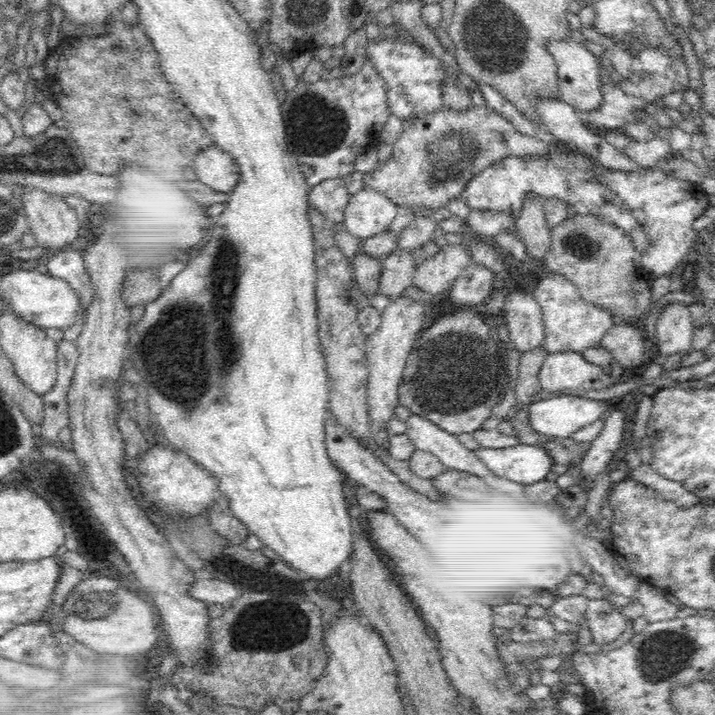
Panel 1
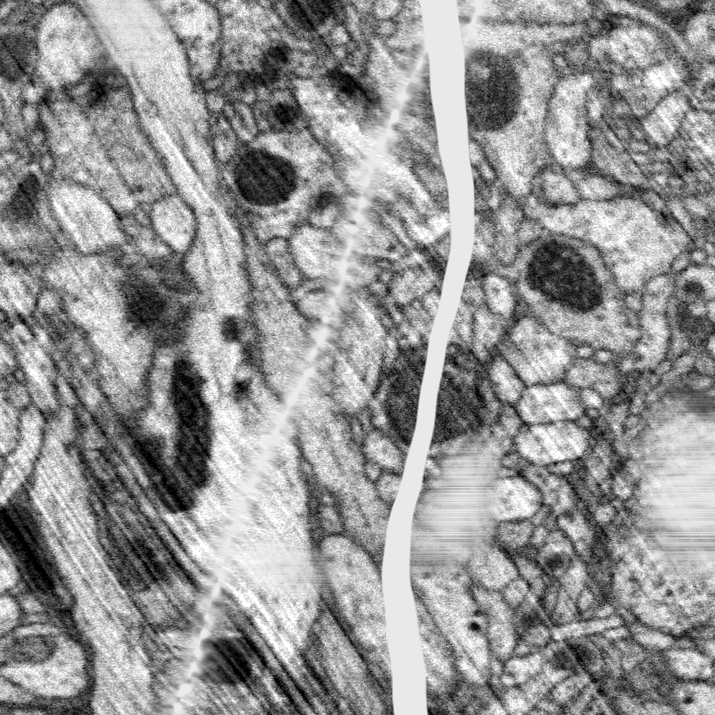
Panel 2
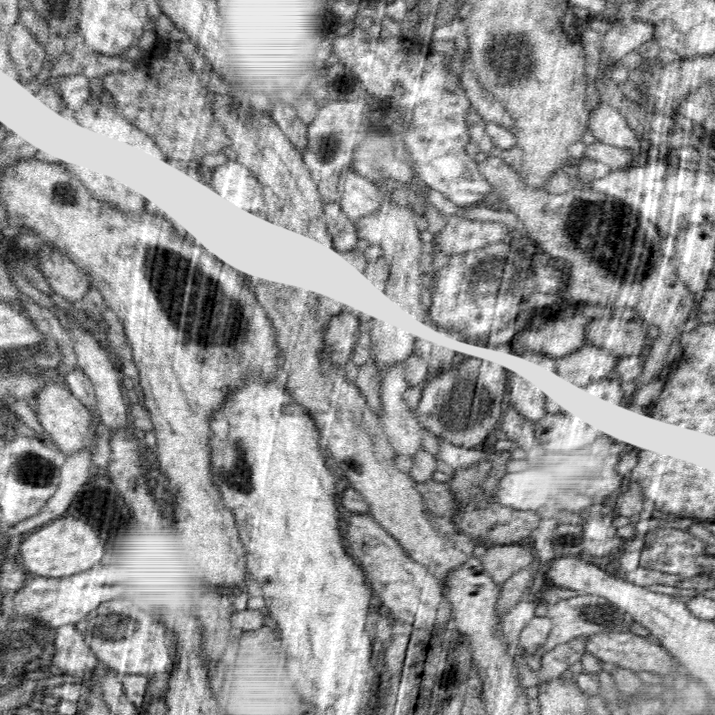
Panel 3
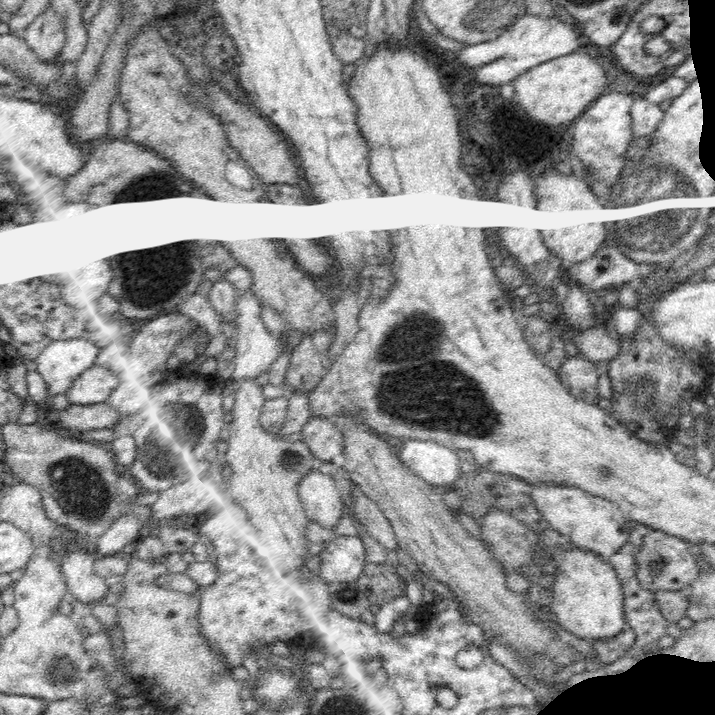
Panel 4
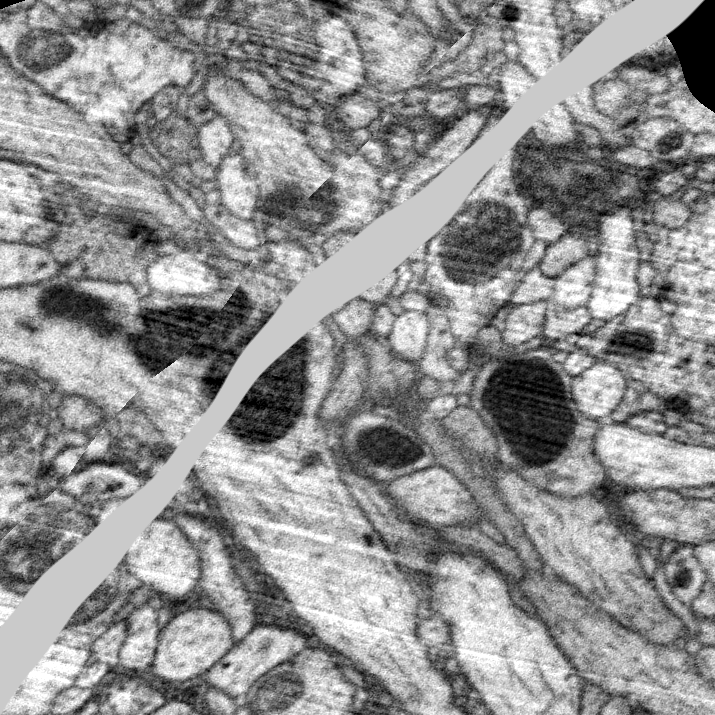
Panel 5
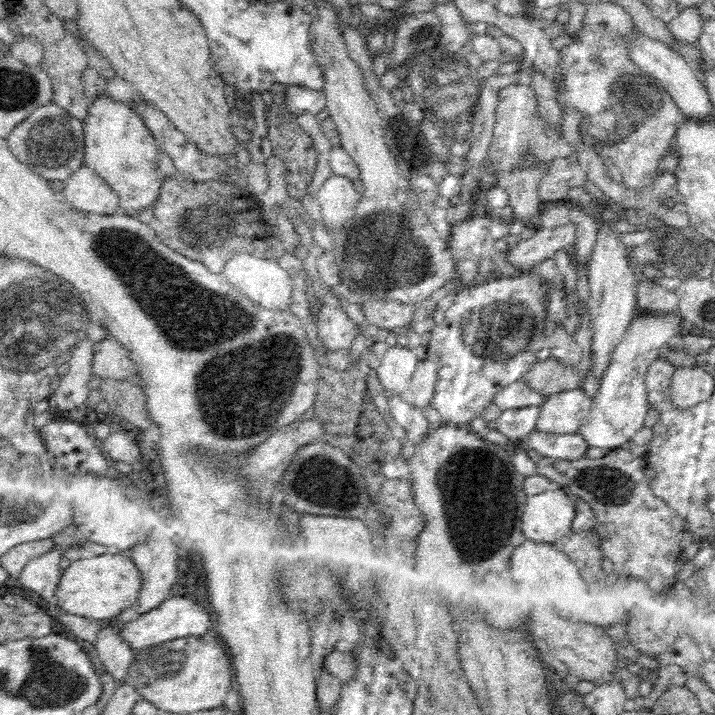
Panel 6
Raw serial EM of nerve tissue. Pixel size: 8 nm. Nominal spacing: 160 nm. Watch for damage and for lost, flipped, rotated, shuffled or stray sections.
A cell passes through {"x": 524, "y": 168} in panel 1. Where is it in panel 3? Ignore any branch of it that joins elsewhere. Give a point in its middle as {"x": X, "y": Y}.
{"x": 428, "y": 87}

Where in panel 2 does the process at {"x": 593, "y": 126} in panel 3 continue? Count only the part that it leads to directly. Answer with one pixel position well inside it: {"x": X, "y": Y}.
{"x": 567, "y": 127}

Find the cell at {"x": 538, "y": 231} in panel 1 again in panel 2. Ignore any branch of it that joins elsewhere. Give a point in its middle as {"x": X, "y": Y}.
{"x": 501, "y": 80}

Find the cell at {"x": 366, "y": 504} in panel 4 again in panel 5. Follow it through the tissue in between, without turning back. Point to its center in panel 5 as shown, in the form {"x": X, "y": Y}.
{"x": 244, "y": 234}

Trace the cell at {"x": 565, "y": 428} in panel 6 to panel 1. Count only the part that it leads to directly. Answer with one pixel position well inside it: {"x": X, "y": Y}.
{"x": 562, "y": 371}

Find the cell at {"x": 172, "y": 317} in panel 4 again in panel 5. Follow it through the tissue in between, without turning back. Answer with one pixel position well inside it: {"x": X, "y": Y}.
{"x": 526, "y": 322}

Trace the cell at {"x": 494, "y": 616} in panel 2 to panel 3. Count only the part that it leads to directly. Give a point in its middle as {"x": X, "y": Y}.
{"x": 518, "y": 618}

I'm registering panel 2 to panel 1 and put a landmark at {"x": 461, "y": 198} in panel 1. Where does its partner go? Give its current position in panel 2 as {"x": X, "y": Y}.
{"x": 412, "y": 236}

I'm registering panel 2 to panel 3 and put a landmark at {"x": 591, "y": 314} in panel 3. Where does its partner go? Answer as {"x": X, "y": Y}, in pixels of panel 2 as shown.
{"x": 557, "y": 355}

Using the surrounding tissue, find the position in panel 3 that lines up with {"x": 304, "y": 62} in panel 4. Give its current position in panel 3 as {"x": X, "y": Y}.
{"x": 309, "y": 618}

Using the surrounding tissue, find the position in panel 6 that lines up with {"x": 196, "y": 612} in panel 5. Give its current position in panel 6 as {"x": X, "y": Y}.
{"x": 104, "y": 559}

